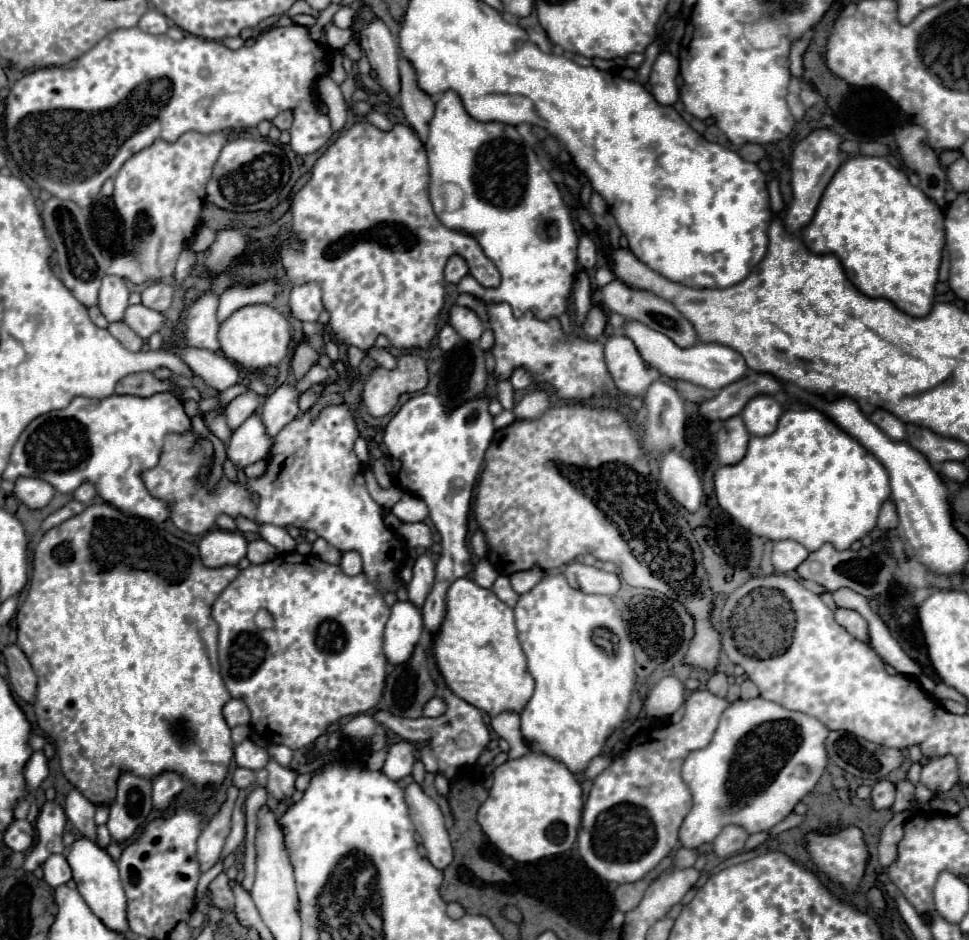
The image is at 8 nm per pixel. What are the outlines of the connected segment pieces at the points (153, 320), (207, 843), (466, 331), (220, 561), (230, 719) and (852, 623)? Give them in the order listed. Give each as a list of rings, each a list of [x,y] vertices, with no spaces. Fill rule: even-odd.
[[[143,304],[129,306],[125,312],[125,324],[129,324],[139,336],[151,336],[161,330],[165,318],[161,312],[145,308]]]
[[[229,787],[227,800],[221,804],[219,812],[211,818],[211,822],[205,826],[205,830],[199,836],[197,860],[201,862],[203,872],[219,862],[225,840],[231,832],[231,808],[233,808],[235,798],[237,798],[237,790],[235,790],[235,787]]]
[[[453,306],[451,308],[451,316],[449,316],[449,324],[455,328],[455,332],[467,340],[467,342],[477,342],[485,330],[483,322],[477,318],[477,314],[469,308],[461,308],[461,306]]]
[[[213,530],[199,542],[199,556],[207,568],[237,566],[247,554],[247,540],[237,532]]]
[[[235,698],[229,700],[223,708],[223,716],[229,728],[239,726],[239,724],[249,724],[249,708],[245,708],[243,700],[235,700]]]
[[[837,608],[835,612],[835,620],[857,640],[869,640],[867,638],[867,622],[863,620],[863,616],[855,610],[847,610],[847,608]]]

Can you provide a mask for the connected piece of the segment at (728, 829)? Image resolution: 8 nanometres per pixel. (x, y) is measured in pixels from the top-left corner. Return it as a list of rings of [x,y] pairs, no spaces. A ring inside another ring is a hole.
[[[727,824],[721,834],[713,840],[713,850],[717,856],[731,856],[735,852],[741,852],[749,834],[743,826],[737,824]]]

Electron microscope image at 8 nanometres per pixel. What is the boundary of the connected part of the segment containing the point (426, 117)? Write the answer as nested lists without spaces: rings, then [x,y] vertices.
[[[403,58],[399,62],[399,76],[401,76],[401,92],[399,92],[401,110],[403,110],[409,126],[417,134],[417,138],[421,142],[425,142],[427,128],[429,128],[429,122],[433,118],[433,98],[417,88],[415,70]]]

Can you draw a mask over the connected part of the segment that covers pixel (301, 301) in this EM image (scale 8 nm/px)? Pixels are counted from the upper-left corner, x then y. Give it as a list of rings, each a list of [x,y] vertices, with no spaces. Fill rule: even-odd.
[[[307,282],[301,286],[293,286],[291,290],[291,314],[299,318],[301,322],[317,322],[319,314],[323,310],[321,302],[321,288],[315,282]]]

